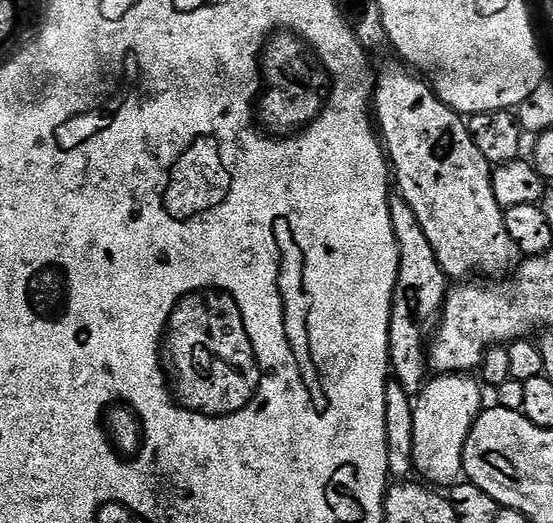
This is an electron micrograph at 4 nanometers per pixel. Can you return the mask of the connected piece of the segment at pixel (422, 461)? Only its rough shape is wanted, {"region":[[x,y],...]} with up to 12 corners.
{"region":[[469,373],[413,401],[413,471],[448,488],[484,408]]}

